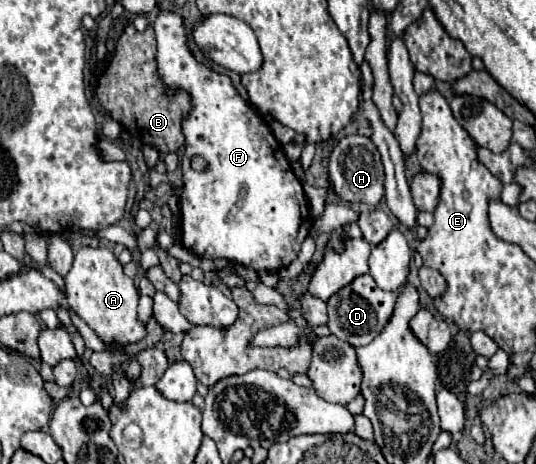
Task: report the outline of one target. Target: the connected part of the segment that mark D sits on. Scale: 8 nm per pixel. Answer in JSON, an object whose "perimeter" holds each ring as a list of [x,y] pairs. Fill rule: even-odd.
{"perimeter":[[[369,274],[357,276],[351,284],[341,288],[327,300],[327,314],[329,314],[327,326],[341,340],[353,346],[365,346],[385,328],[387,320],[393,314],[395,300],[397,300],[397,294],[381,290]]]}

